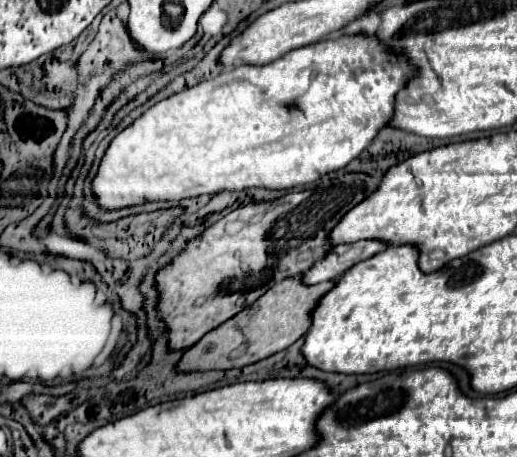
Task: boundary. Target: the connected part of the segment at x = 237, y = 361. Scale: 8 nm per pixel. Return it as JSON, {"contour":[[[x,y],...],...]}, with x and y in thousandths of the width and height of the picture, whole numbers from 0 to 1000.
{"contour":[[[582,606],[551,611],[528,624],[513,646],[505,646],[493,663],[478,667],[451,698],[431,707],[427,716],[404,724],[385,751],[354,772],[338,812],[342,816],[373,816],[373,812],[439,812],[497,794],[536,768],[567,755],[602,711],[602,681],[613,659],[648,624],[648,615],[617,619],[617,624],[586,624]]]}

